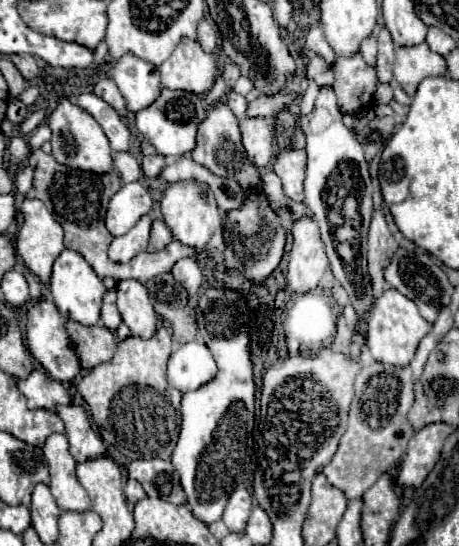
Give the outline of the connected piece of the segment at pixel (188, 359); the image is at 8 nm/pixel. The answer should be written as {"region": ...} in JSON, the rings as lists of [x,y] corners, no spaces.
{"region":[[[199,339],[181,345],[177,351],[171,353],[167,365],[167,381],[171,387],[179,389],[181,393],[195,391],[207,381],[211,381],[217,373],[215,359],[207,345]]]}

